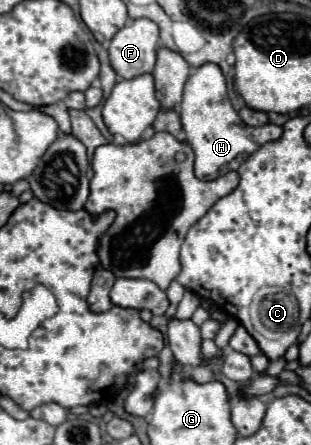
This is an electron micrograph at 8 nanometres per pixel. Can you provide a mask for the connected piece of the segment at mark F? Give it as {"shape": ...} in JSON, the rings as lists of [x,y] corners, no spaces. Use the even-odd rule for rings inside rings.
{"shape":[[[146,17],[130,19],[110,39],[110,65],[124,79],[150,73],[156,63],[156,47],[158,25]]]}

